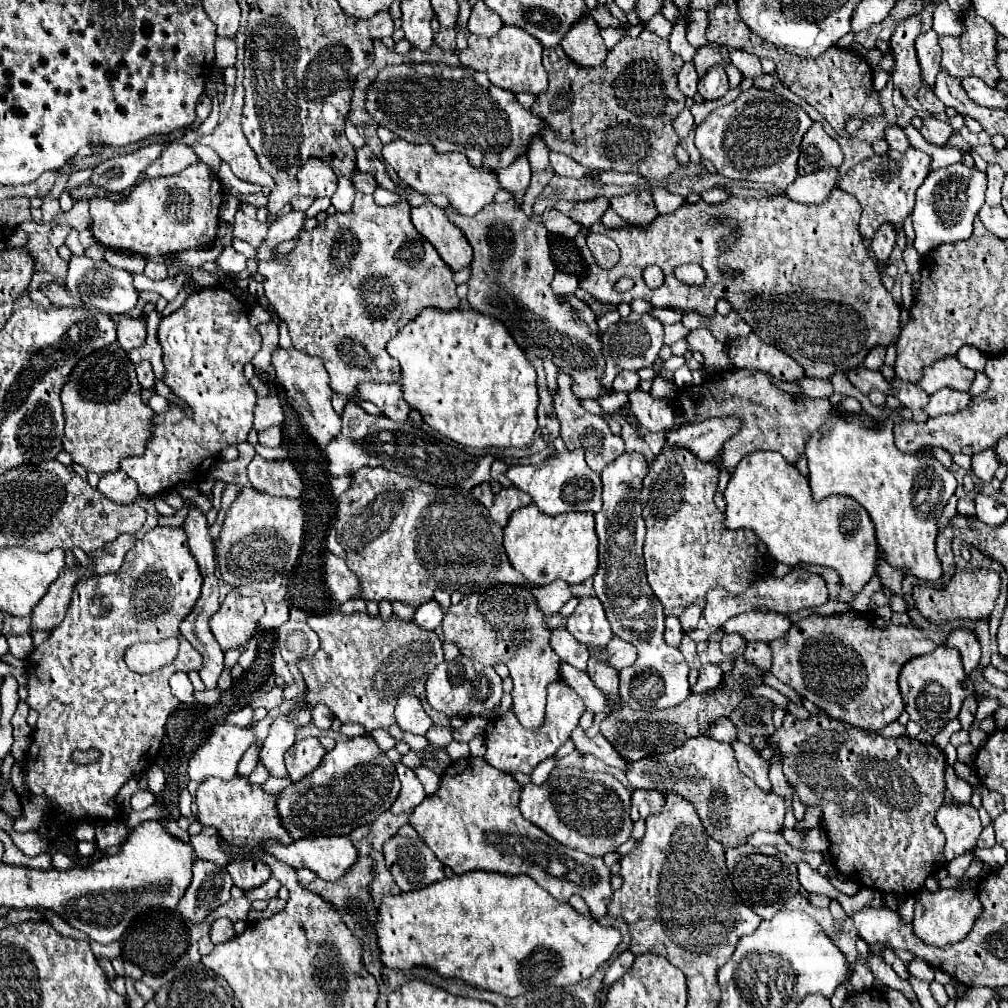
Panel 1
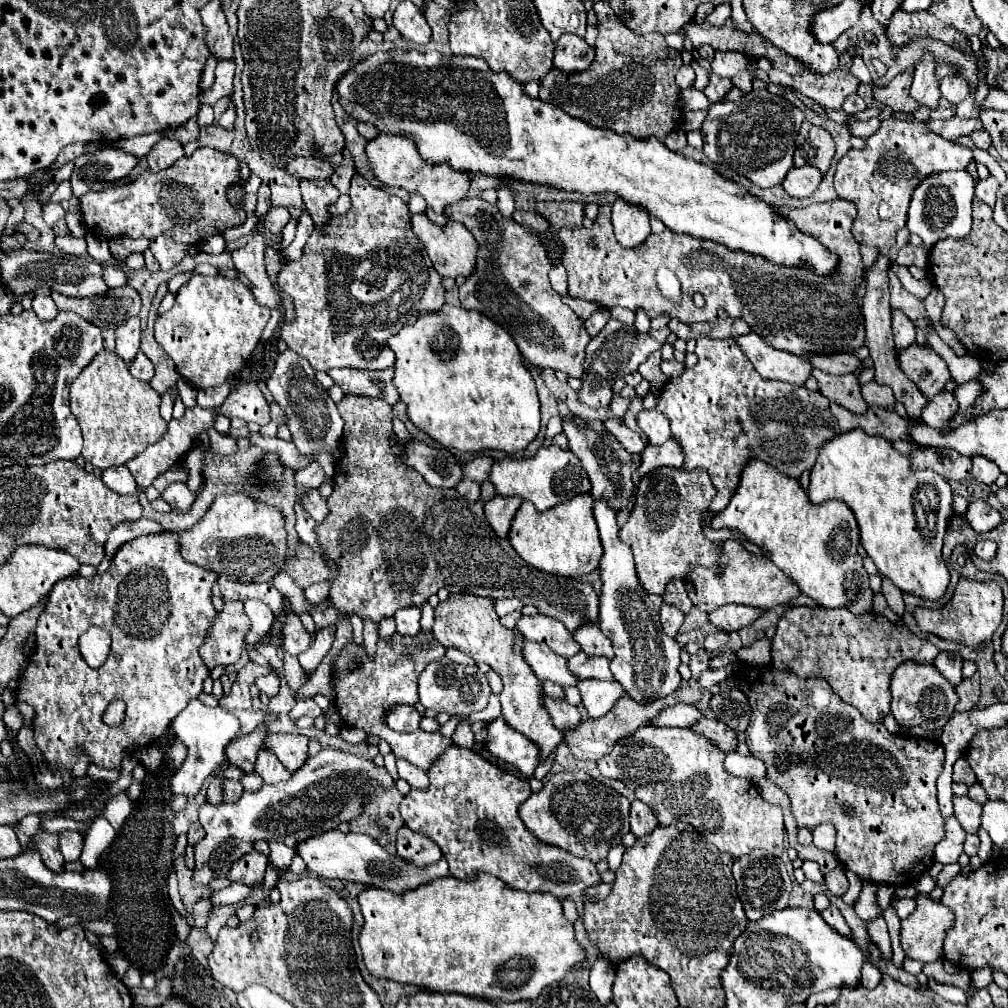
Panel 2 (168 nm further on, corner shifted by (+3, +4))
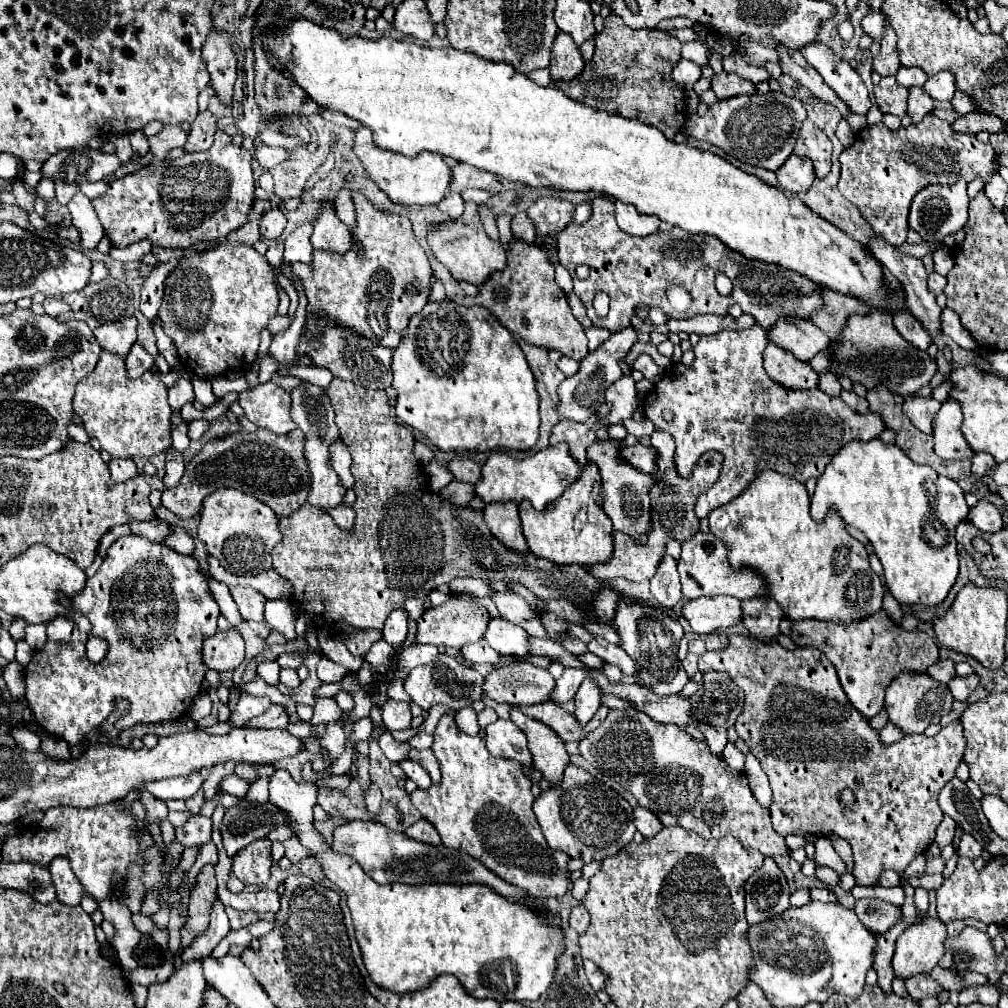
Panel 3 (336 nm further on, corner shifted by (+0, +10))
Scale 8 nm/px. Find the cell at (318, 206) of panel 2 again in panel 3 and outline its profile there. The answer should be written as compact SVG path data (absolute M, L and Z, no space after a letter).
M323 205L319 219L315 223L313 235L311 235L311 245L321 251L331 251L337 255L343 255L351 249L351 233L345 223L337 217L335 209L331 205Z

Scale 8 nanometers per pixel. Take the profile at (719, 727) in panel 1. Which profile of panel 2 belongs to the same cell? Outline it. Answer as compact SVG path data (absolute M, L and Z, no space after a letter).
M676 705L670 707L666 711L662 711L658 715L658 719L654 719L654 725L658 727L692 727L702 719L702 711L692 707L692 705Z

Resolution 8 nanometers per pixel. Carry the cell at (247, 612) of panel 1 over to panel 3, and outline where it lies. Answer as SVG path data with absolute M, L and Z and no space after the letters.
M235 629L217 631L213 637L203 641L203 661L217 673L233 671L243 663L243 639Z

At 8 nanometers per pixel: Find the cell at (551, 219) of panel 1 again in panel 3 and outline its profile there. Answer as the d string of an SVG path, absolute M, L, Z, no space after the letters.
M519 211L519 213L513 217L511 233L513 233L515 239L525 241L525 243L531 243L531 239L535 239L535 225L531 225L531 219L529 219L523 211Z

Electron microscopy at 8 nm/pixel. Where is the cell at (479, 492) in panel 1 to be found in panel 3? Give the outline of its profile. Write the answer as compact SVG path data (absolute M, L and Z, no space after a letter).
M451 481L449 485L445 485L441 491L439 491L439 497L441 499L447 499L451 501L453 505L467 505L473 497L471 497L471 485L467 483L459 483L459 481Z

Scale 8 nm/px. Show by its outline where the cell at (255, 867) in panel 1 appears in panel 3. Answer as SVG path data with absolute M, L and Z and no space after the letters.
M267 837L255 839L251 845L233 855L233 875L245 885L263 887L269 881L271 869L271 841Z

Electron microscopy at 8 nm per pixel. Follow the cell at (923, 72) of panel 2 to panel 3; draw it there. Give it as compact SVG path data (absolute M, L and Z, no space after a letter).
M911 87L909 101L907 101L907 115L911 117L911 125L921 123L921 119L933 109L931 97L927 97L921 87Z

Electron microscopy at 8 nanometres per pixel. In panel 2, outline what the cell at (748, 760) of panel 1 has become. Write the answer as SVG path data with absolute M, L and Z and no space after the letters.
M702 719L698 721L692 731L702 733L706 739L712 739L712 743L716 743L720 749L724 749L726 753L736 751L738 739L736 739L736 731L732 731L728 725L720 723L720 721L712 721L712 719Z

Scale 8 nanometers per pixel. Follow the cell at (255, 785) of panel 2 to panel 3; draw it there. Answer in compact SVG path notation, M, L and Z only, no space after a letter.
M231 775L231 777L225 777L225 779L221 781L221 789L223 789L225 793L231 793L231 795L239 795L239 797L243 797L243 795L247 795L249 783L243 781L243 779L239 779L237 775Z

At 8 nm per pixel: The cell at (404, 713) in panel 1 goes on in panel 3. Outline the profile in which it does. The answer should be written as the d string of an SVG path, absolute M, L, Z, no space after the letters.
M385 701L381 705L381 713L383 713L383 725L389 731L399 731L399 729L407 729L411 727L411 711L409 711L409 703L405 701Z

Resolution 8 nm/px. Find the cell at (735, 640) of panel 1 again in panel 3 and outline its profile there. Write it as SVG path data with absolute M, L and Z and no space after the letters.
M711 633L705 637L705 645L707 645L707 651L719 651L719 649L725 649L729 643L729 637L725 633Z

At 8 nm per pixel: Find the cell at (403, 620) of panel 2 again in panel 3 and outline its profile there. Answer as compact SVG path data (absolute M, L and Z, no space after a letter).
M395 609L383 627L383 639L393 645L399 647L403 643L403 639L407 637L407 613L403 609Z

